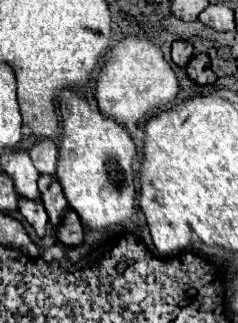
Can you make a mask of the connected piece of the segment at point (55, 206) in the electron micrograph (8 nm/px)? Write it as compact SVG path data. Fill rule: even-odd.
M40 176L38 178L38 190L40 190L40 198L44 202L44 208L48 212L48 218L52 222L52 226L58 226L60 218L62 218L62 212L68 206L58 178Z

